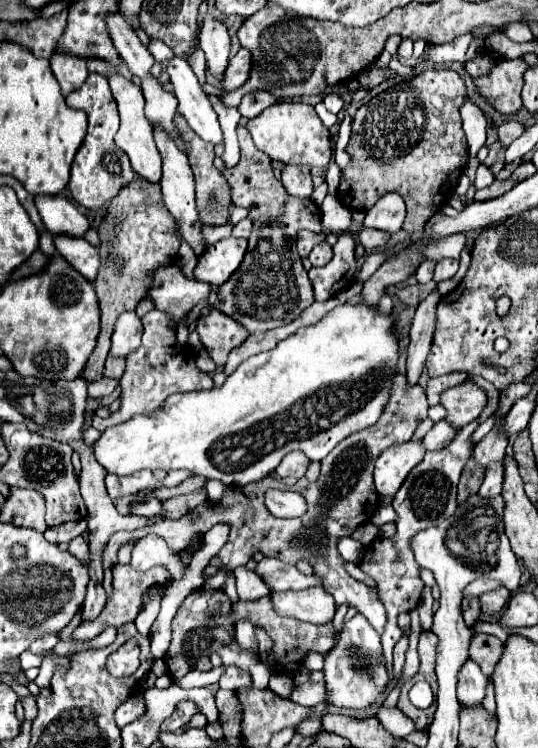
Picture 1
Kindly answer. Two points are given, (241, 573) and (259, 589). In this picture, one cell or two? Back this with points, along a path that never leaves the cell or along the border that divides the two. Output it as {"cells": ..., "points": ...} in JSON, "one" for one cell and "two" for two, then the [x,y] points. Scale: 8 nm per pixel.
{"cells":"one","points":[[248,584]]}

